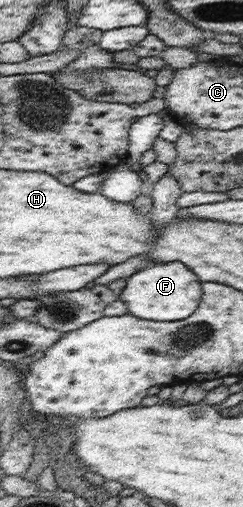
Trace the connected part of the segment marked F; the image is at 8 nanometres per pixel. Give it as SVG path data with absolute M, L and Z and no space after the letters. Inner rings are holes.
M155 263L126 281L121 293L129 314L155 322L178 322L187 319L201 303L201 281L183 263Z

